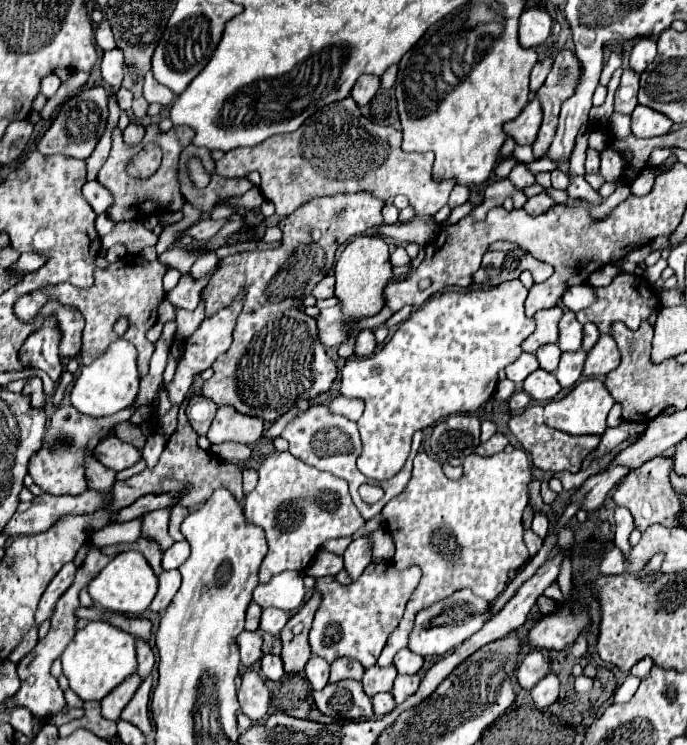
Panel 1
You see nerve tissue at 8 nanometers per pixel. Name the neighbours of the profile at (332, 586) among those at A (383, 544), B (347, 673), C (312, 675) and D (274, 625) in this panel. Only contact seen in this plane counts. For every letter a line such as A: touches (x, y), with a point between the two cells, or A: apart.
A: touches (381, 561)
B: touches (349, 657)
C: touches (322, 658)
D: apart

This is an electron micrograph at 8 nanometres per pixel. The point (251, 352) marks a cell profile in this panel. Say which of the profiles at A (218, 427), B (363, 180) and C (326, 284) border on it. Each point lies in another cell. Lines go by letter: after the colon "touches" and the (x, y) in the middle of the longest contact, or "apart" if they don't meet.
A: touches (244, 413)
B: touches (334, 195)
C: touches (319, 281)

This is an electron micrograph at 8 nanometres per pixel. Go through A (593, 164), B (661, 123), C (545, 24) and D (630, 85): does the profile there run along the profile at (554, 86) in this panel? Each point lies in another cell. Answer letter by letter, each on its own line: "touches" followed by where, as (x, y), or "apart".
A: apart
B: apart
C: apart
D: apart

